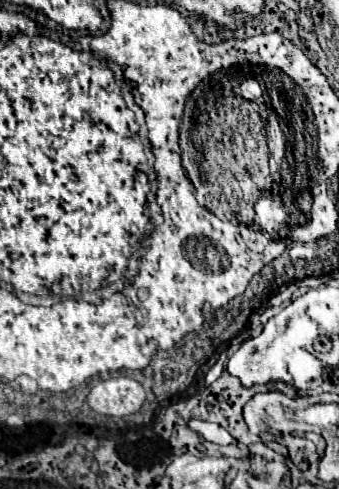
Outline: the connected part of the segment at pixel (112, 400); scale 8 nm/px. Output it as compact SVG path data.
M115 377L101 381L87 395L89 407L107 417L133 415L141 409L143 401L145 389L131 377Z

